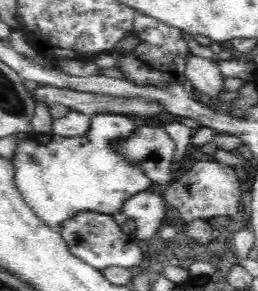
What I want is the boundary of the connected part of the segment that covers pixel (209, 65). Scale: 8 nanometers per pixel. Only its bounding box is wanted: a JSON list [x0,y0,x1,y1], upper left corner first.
[184,54,225,106]

